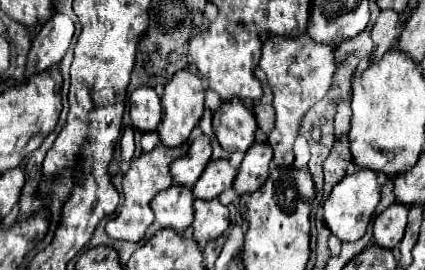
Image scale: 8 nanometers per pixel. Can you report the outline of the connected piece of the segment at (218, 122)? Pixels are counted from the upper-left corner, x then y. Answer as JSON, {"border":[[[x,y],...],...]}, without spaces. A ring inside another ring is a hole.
{"border":[[[239,98],[223,102],[219,112],[213,114],[213,132],[227,152],[245,152],[255,142],[255,130],[255,116]]]}

